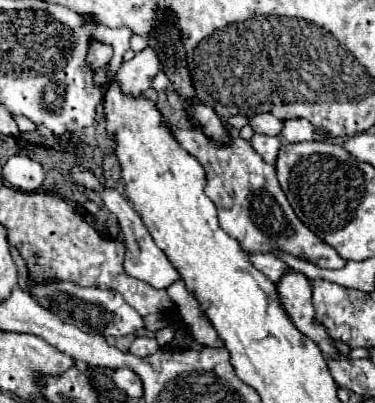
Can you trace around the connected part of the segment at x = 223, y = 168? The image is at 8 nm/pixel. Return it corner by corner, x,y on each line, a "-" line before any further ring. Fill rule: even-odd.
169,126
169,132
173,138
185,148
191,156
197,158
197,162
205,168
207,184
205,194
211,198
211,202
219,210
219,224
221,228
233,236
243,250
247,252
273,252
283,250
289,252
301,260
307,260
311,264
317,264
321,268
343,268
345,260
339,258
339,254
327,246
323,240
319,240
293,212
289,206
273,166
267,166
259,154
255,154
253,146
243,140
235,138
227,150
215,146
207,136
203,136
199,126
193,126
191,130
181,130
177,126

